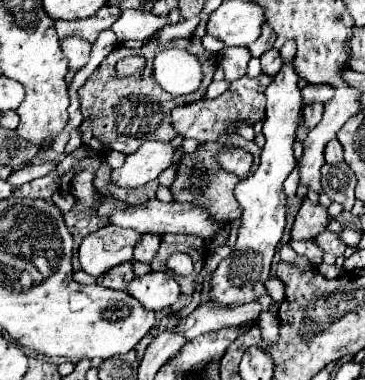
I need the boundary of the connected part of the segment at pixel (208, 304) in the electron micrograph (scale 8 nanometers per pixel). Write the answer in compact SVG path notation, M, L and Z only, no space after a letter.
M208 299L200 307L196 307L184 323L180 323L180 333L186 339L194 339L198 335L218 331L224 327L238 327L248 319L256 319L264 309L258 303L244 303L238 307L222 307L220 303Z

